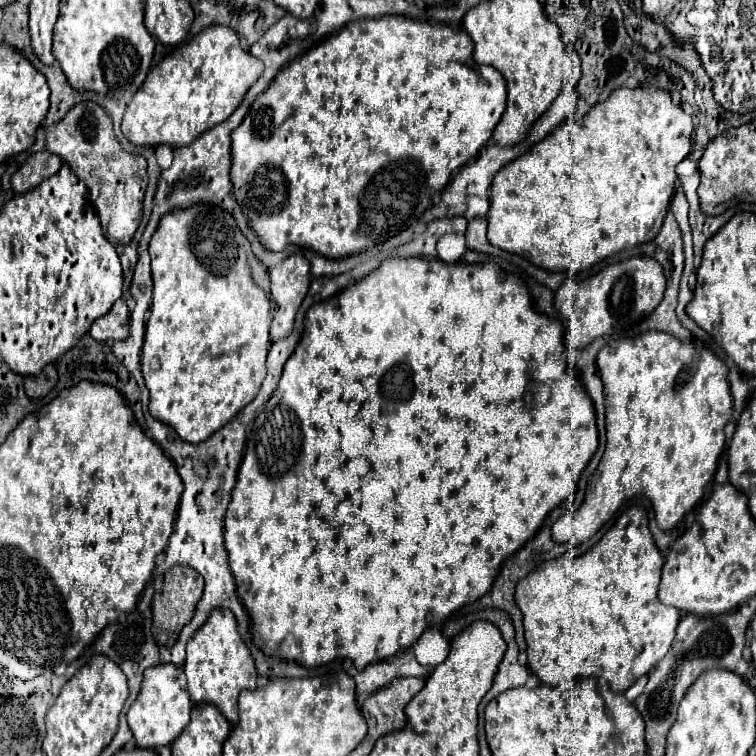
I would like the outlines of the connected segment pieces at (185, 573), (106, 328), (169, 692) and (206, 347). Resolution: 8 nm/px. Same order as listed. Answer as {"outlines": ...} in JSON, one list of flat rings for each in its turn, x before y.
{"outlines":[[[174,566,164,574,162,588,154,594,152,600,152,634,160,646,172,646,178,640,180,630,192,620,202,592,204,592,204,580,190,566]],[[118,298,112,310,102,318,98,318,90,328,90,336,98,342,126,340,128,334,130,334,130,310,124,298]],[[158,664,152,670,144,672,140,694,130,706,126,718,136,738,136,746,156,750,160,746,170,746,180,736,180,732,190,722,190,712,192,712,192,700,186,688,186,678,182,668,174,664]],[[200,204,200,206,186,208,186,210,172,210,170,214,166,214,162,218,156,234,152,236,150,256,152,256,154,298,152,298,150,320,146,324,146,338,144,338,144,346,142,346,142,374,144,374,146,386,150,390,150,414,156,420,172,426,180,434,180,438,184,438,186,442,196,444,196,442,206,440,212,432,220,430,220,426,224,426,232,416,236,416,240,408,244,408,248,402,252,402,260,390,262,380,266,378,266,354,272,344,268,330,270,330,270,320,272,320,274,308,276,308,276,304,272,302,272,296,270,296,270,278,268,278,268,270,264,266,260,266,260,262,256,262,256,256,252,254,248,240,236,226,236,220,232,218,232,214,228,214,216,206]]]}

